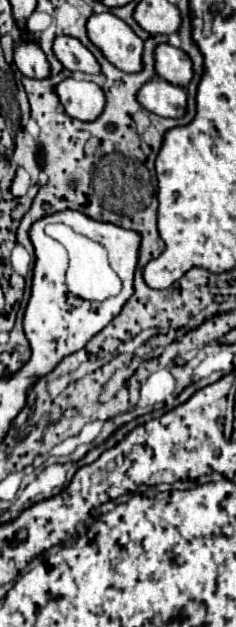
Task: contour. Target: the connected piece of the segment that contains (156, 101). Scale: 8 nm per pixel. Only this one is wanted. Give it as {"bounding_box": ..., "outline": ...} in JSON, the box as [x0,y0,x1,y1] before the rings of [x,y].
{"bounding_box":[137,79,187,117],"outline":[[[153,79],[139,89],[137,101],[155,115],[181,117],[185,113],[187,95],[181,87],[171,85],[165,79]]]}

